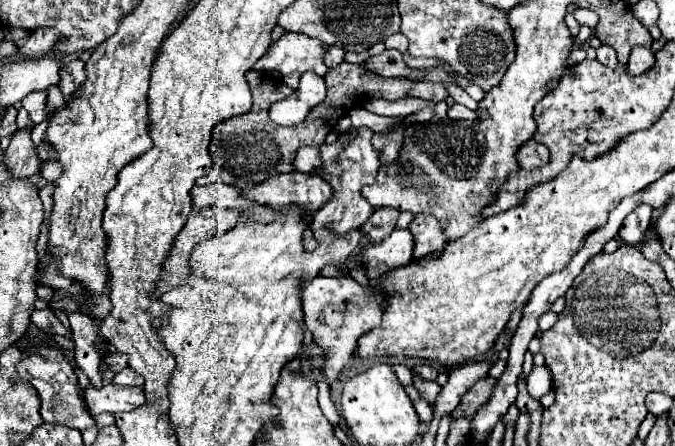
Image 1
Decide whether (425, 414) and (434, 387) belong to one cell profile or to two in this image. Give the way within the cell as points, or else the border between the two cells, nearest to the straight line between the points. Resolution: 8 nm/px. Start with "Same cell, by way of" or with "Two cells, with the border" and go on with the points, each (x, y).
Two cells, with the border (413, 384), (418, 389), (418, 392), (420, 392), (420, 394), (431, 405), (433, 405)

